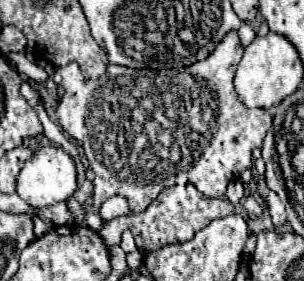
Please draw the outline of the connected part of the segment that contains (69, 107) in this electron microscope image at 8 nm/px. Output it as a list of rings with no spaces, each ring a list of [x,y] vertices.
[[[228,32],[228,34],[224,36],[224,40],[218,44],[218,48],[216,48],[206,60],[196,62],[196,64],[192,64],[192,66],[188,66],[188,68],[182,68],[182,70],[176,70],[176,68],[172,68],[172,70],[150,70],[150,68],[136,70],[136,68],[126,68],[126,66],[114,66],[114,64],[110,64],[110,66],[108,66],[108,72],[104,74],[104,78],[98,78],[98,80],[88,80],[88,78],[84,78],[84,74],[80,72],[80,66],[78,66],[76,62],[70,62],[70,64],[66,64],[66,66],[62,66],[62,68],[56,70],[56,74],[54,74],[52,80],[54,80],[56,86],[62,86],[62,88],[64,88],[62,100],[60,100],[58,108],[56,108],[60,126],[64,128],[64,132],[68,132],[72,138],[76,138],[76,140],[82,144],[82,148],[84,148],[84,152],[86,152],[86,158],[88,158],[88,162],[90,162],[90,168],[92,168],[92,172],[96,174],[96,178],[94,178],[94,182],[92,182],[92,184],[94,184],[94,194],[92,194],[92,200],[94,200],[94,202],[92,202],[92,206],[100,208],[100,204],[102,204],[104,200],[108,200],[108,198],[112,198],[114,194],[118,194],[118,196],[124,196],[124,198],[128,200],[128,206],[130,206],[132,212],[144,212],[144,210],[152,204],[152,200],[158,198],[158,194],[160,194],[164,188],[168,188],[168,186],[172,186],[172,184],[178,184],[180,172],[182,172],[182,184],[184,184],[184,182],[190,182],[190,180],[194,178],[196,188],[198,188],[204,196],[208,196],[208,198],[224,198],[226,186],[228,186],[232,180],[240,178],[240,174],[242,174],[244,170],[252,168],[252,150],[254,150],[254,148],[262,148],[264,136],[266,136],[266,132],[272,128],[272,116],[270,116],[268,110],[264,110],[264,108],[248,110],[248,108],[238,100],[238,96],[236,96],[236,90],[234,90],[232,80],[234,80],[236,66],[238,66],[240,58],[242,58],[242,52],[244,52],[244,48],[242,48],[242,44],[240,44],[238,34],[236,34],[236,32]]]

